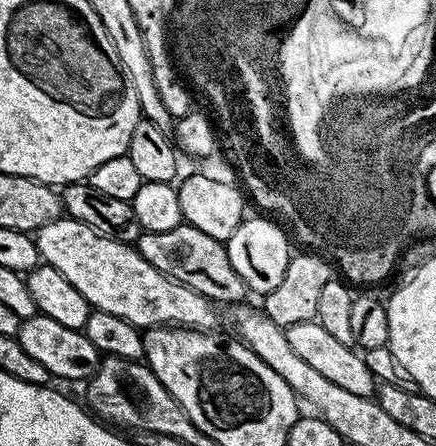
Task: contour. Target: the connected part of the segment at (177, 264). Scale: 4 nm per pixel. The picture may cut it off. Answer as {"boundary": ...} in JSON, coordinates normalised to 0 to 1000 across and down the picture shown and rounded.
{"boundary":[[[420,500],[394,509],[394,518],[328,518],[312,556],[339,590],[349,590],[349,599],[358,599],[358,608],[468,661],[484,679],[555,679],[567,673],[564,637],[550,617],[541,617],[541,599],[532,599],[532,581],[523,581],[516,547],[486,536],[486,527],[468,527],[468,518],[450,509]]]}

